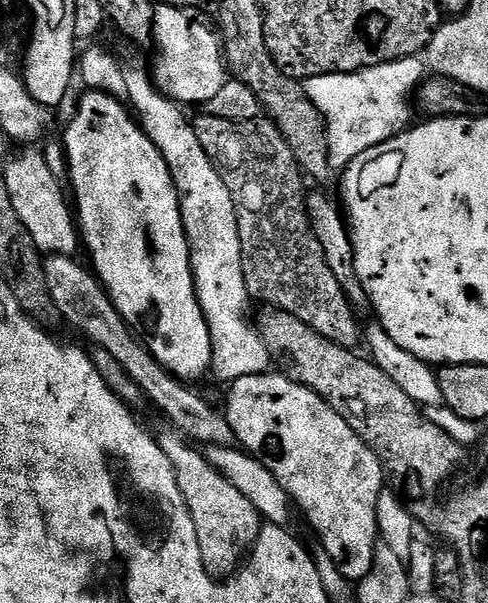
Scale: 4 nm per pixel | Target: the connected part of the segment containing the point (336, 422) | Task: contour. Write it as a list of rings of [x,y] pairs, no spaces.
[[[264,373],[262,375],[250,375],[249,377],[241,377],[230,384],[227,395],[227,407],[225,406],[225,414],[229,425],[235,434],[235,443],[238,444],[243,451],[251,455],[261,463],[276,478],[280,485],[287,491],[287,495],[292,504],[296,508],[303,510],[305,518],[311,522],[311,527],[315,530],[315,535],[319,538],[318,546],[325,554],[332,558],[333,563],[340,570],[340,573],[350,581],[360,581],[369,573],[374,563],[375,546],[380,542],[378,521],[377,521],[377,501],[385,494],[383,487],[383,479],[385,480],[385,472],[381,461],[376,455],[370,451],[365,445],[365,441],[361,441],[361,437],[357,437],[357,433],[353,433],[353,429],[349,429],[349,425],[341,418],[338,413],[330,407],[321,397],[317,397],[317,393],[313,393],[305,385],[295,383],[288,375],[282,373]]]

